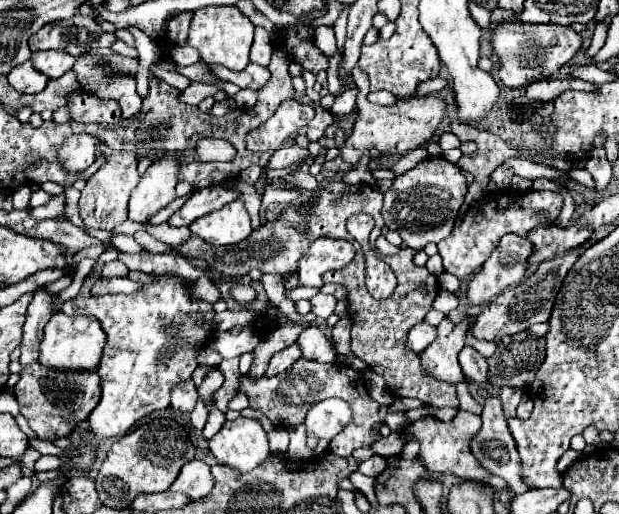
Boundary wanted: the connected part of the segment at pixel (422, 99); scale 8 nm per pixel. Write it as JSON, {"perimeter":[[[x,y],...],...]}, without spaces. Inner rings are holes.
{"perimeter":[[[356,65],[352,70],[356,87],[359,89],[358,108],[360,114],[356,118],[356,130],[352,128],[350,138],[346,140],[344,148],[340,150],[340,156],[350,162],[356,164],[364,154],[370,152],[370,146],[378,148],[384,156],[394,156],[398,152],[408,152],[414,150],[426,142],[430,142],[430,138],[436,134],[436,128],[440,126],[444,114],[446,114],[446,102],[444,98],[438,98],[434,94],[428,96],[412,96],[408,100],[398,100],[396,104],[390,106],[378,106],[366,100],[366,94],[369,93],[369,80],[367,74]]]}

